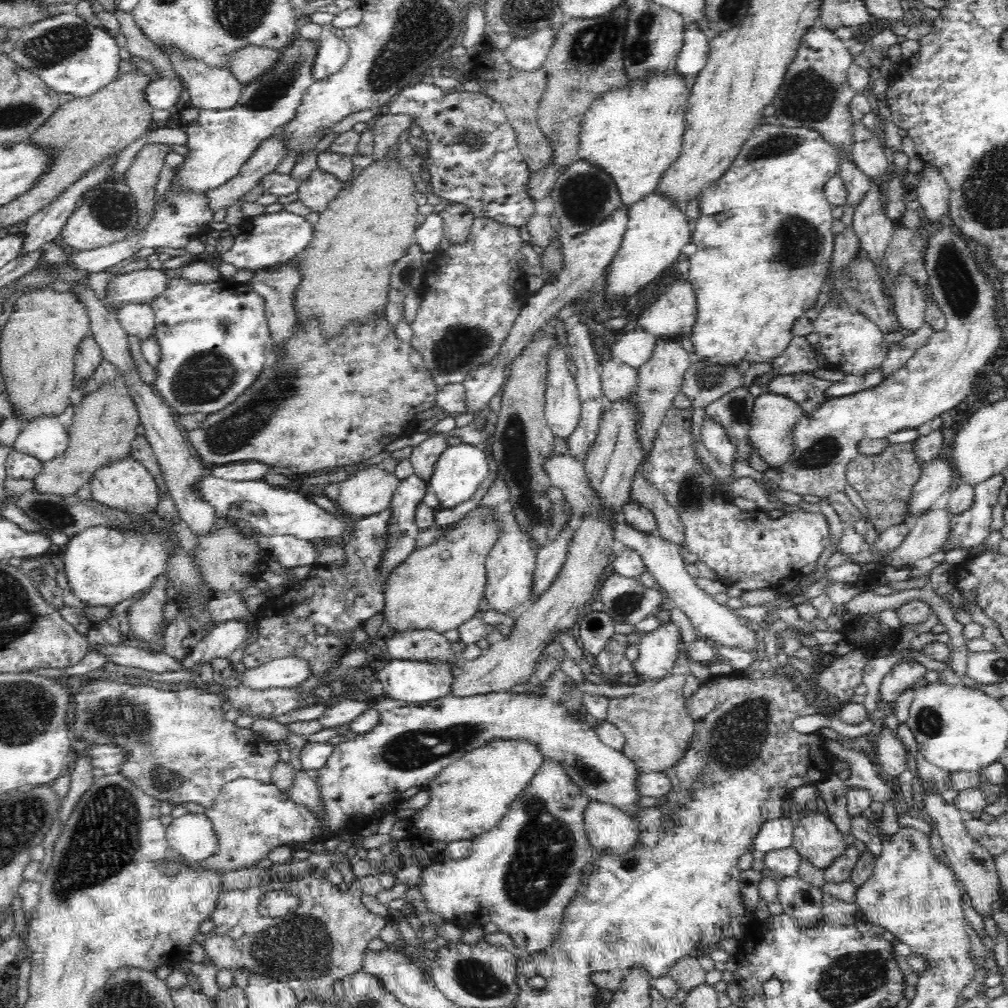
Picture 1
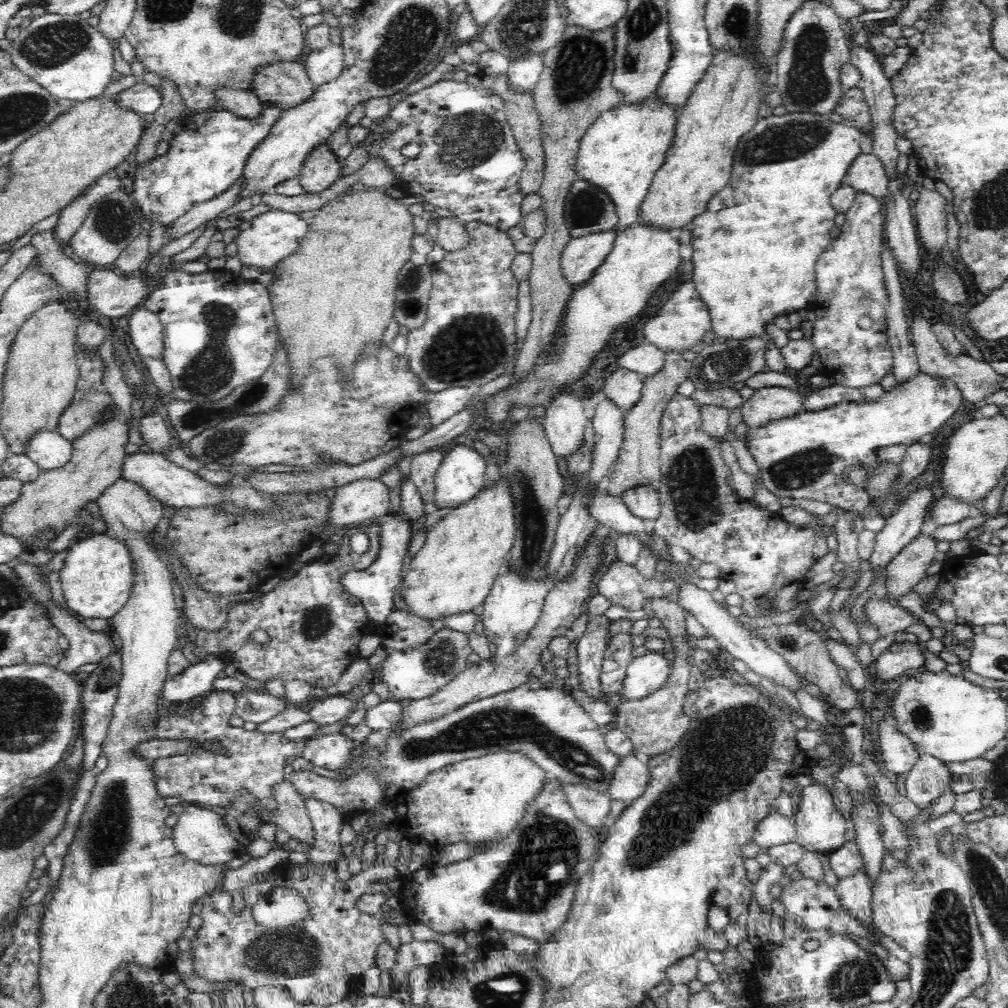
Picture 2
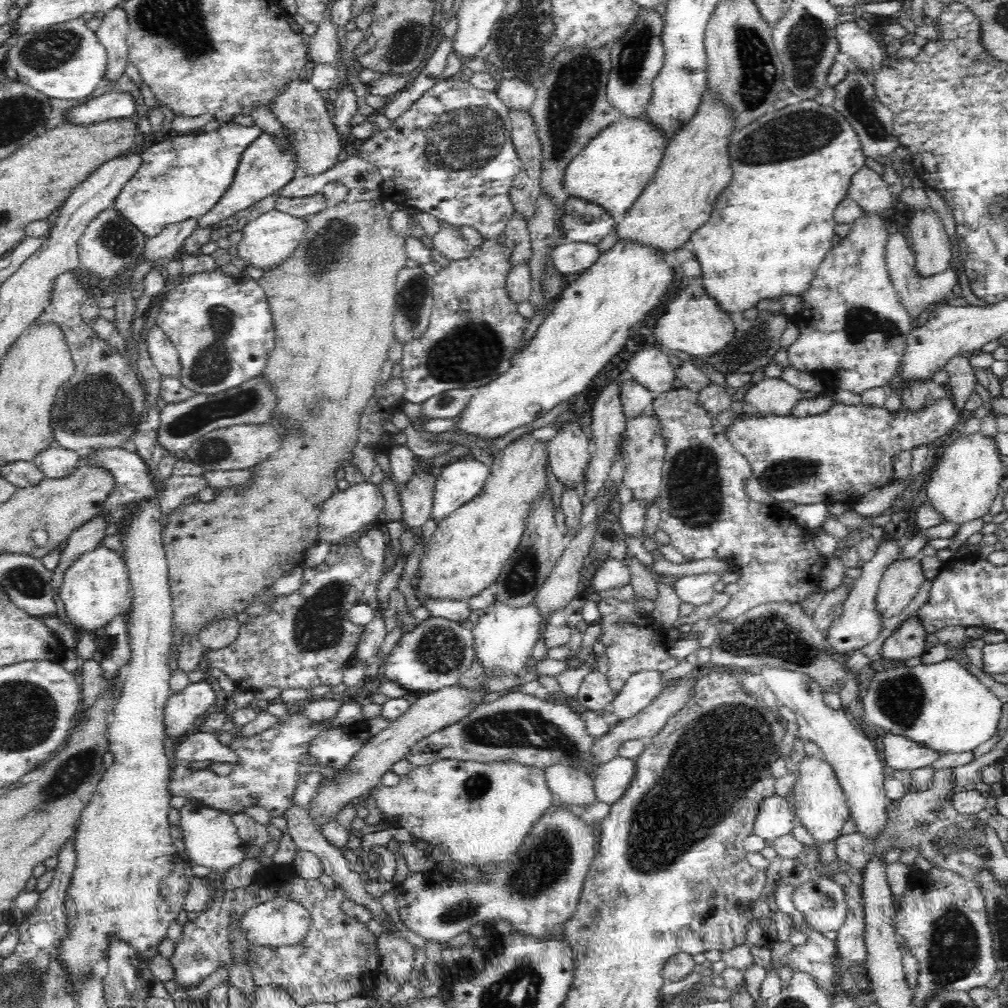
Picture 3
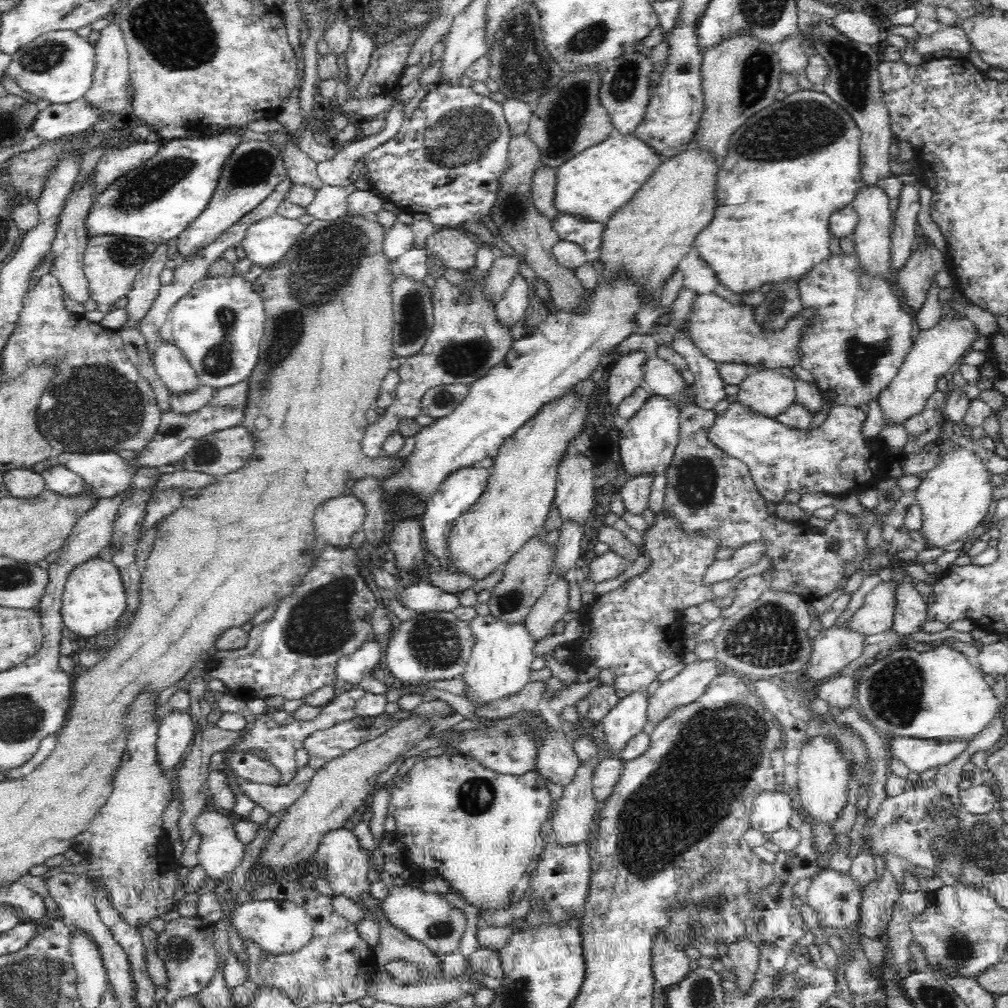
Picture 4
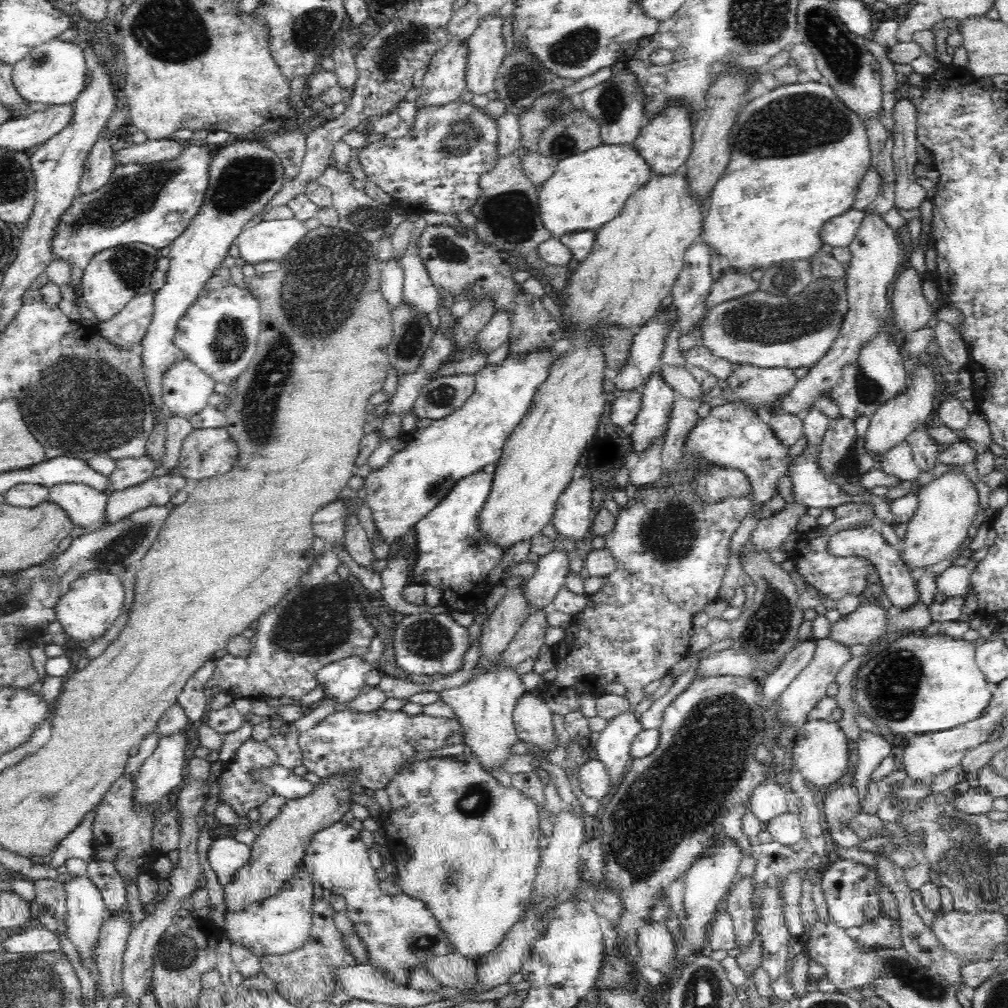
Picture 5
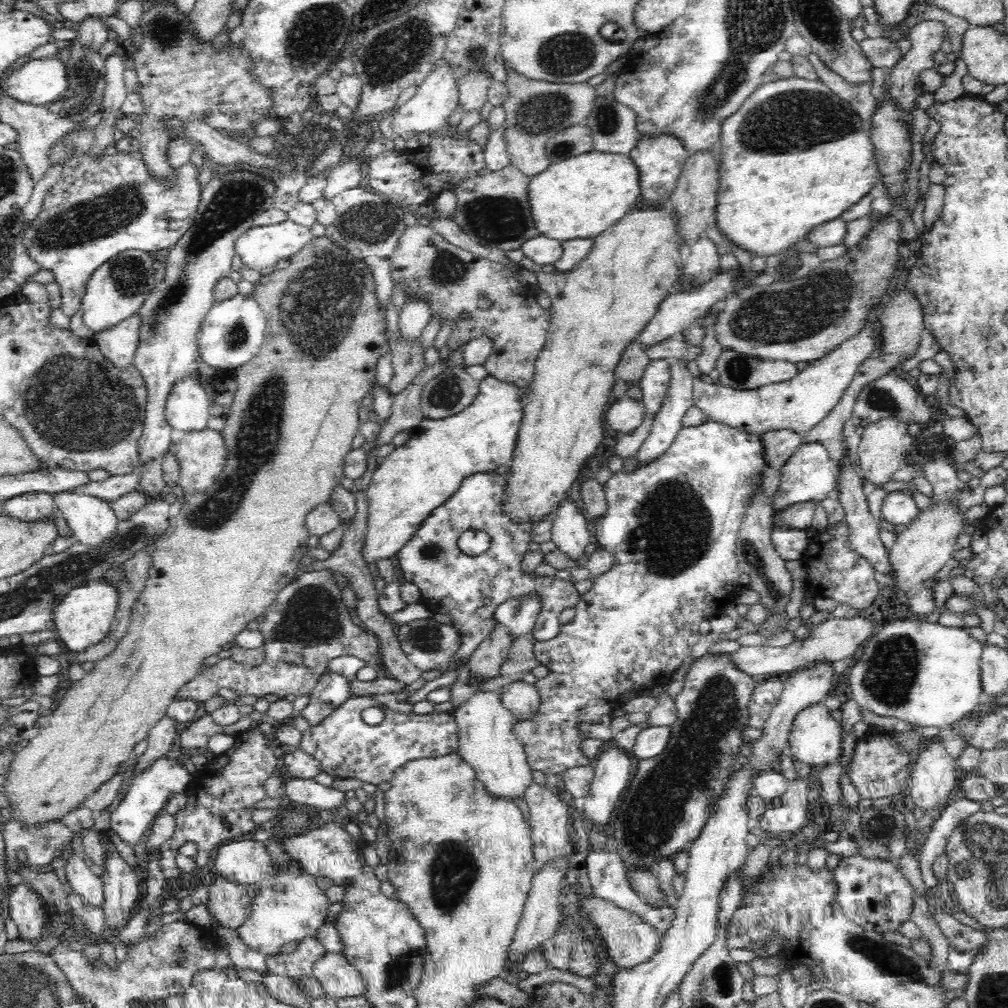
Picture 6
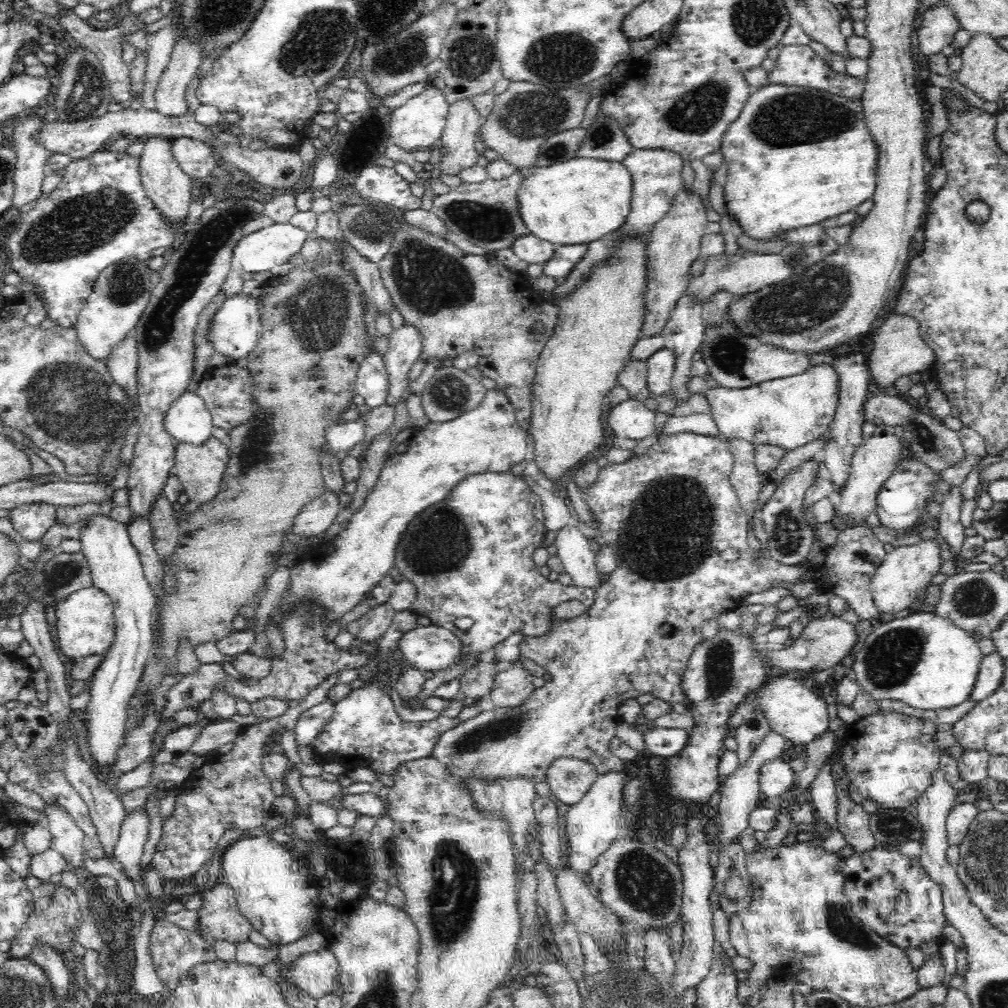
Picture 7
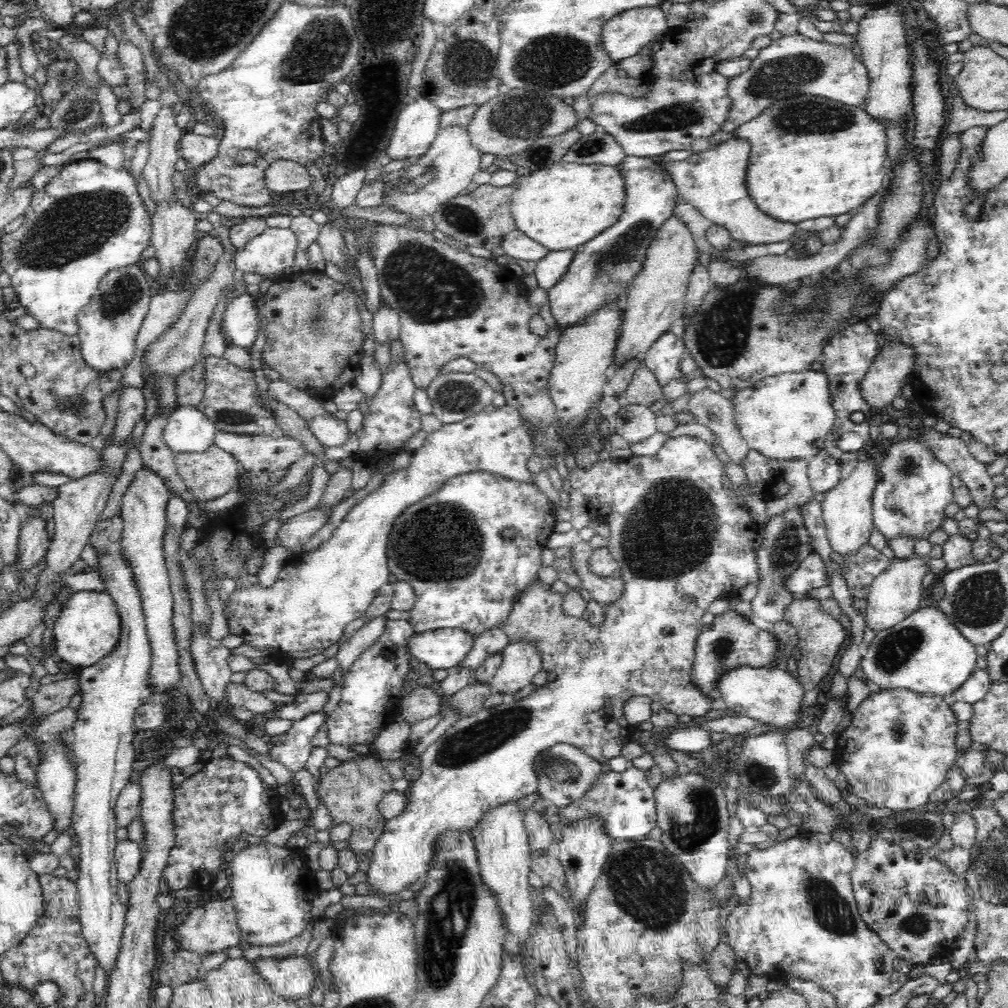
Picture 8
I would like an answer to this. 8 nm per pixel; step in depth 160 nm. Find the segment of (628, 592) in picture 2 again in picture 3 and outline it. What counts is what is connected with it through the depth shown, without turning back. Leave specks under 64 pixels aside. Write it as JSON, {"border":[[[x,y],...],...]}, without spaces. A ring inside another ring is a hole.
{"border":[[[608,558],[606,562],[598,566],[594,571],[594,579],[591,586],[598,592],[610,592],[632,584],[632,576],[629,566],[624,561]],[[716,573],[682,576],[674,579],[671,587],[677,594],[678,600],[684,604],[692,604],[696,608],[708,606],[712,602],[714,584],[720,580]]]}

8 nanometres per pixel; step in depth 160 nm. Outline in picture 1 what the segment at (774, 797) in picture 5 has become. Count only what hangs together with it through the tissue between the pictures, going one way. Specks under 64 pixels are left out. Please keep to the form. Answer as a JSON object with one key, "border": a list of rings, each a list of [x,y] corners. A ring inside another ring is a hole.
{"border":[[[790,816],[768,820],[754,838],[752,847],[764,854],[790,848],[793,843],[795,823],[795,818]]]}

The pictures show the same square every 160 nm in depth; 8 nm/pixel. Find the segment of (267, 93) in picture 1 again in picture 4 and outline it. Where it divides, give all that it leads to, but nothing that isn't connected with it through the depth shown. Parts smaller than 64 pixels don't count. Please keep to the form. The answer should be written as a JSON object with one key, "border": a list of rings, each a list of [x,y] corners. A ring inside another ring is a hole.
{"border":[[[232,130],[218,136],[186,136],[161,141],[160,150],[152,158],[120,176],[94,200],[86,218],[88,235],[132,235],[154,244],[174,241],[210,204],[222,170],[240,142],[242,136]]]}

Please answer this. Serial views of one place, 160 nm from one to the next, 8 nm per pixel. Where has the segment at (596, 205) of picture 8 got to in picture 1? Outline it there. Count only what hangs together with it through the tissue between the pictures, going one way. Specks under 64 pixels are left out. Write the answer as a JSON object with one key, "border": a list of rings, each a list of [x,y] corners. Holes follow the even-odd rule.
{"border":[[[676,68],[672,71],[648,72],[636,80],[629,80],[626,86],[604,92],[584,111],[579,134],[579,159],[588,160],[610,173],[618,185],[622,204],[628,205],[628,208],[645,194],[656,191],[664,172],[679,160],[692,84],[687,76],[676,72]]]}

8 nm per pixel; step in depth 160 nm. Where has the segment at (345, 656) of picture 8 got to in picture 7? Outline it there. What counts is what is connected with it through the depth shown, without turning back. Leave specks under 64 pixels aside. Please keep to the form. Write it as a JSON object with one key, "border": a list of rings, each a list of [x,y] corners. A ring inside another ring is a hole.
{"border":[[[390,601],[384,604],[377,604],[362,614],[358,620],[350,622],[348,631],[352,634],[354,639],[360,640],[364,643],[374,642],[387,632],[394,618],[396,609],[390,605]]]}

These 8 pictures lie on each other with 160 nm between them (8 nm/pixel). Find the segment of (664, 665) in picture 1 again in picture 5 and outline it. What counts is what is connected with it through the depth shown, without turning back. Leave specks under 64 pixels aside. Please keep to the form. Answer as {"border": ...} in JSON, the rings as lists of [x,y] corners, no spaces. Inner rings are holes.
{"border":[[[634,708],[622,711],[620,714],[607,719],[608,724],[604,726],[597,742],[595,742],[595,752],[598,754],[598,759],[606,764],[609,774],[611,775],[610,786],[617,786],[618,782],[624,778],[624,774],[628,770],[627,766],[631,761],[631,744],[632,741],[642,732],[642,716],[634,712]]]}

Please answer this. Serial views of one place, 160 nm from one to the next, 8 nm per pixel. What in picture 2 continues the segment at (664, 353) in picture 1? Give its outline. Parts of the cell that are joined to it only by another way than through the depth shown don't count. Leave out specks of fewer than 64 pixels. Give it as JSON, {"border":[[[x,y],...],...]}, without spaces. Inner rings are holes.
{"border":[[[664,351],[663,365],[652,374],[646,375],[639,399],[627,411],[623,412],[623,441],[620,445],[617,461],[613,471],[605,483],[611,496],[622,496],[628,490],[642,485],[652,485],[652,489],[660,491],[661,462],[660,454],[660,424],[662,414],[678,390],[682,382],[688,380],[690,361],[682,357],[681,352]]]}

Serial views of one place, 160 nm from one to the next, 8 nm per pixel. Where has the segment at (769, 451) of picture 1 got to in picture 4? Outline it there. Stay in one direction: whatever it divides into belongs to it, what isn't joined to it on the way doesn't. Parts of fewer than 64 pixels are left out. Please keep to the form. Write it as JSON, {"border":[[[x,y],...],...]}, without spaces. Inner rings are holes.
{"border":[[[762,368],[755,373],[750,373],[748,378],[739,385],[737,401],[748,410],[761,414],[765,417],[777,417],[778,414],[786,412],[786,409],[796,403],[795,386],[792,378],[782,374],[780,369]]]}

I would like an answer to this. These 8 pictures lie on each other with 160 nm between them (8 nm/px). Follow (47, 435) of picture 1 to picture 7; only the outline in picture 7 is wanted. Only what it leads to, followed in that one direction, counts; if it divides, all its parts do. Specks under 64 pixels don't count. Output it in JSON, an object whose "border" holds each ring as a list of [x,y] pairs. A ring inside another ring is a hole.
{"border":[[[94,512],[82,520],[78,540],[82,544],[81,553],[90,566],[93,585],[110,595],[114,603],[117,628],[114,643],[106,651],[104,662],[91,676],[90,700],[84,710],[76,710],[74,715],[80,720],[90,721],[88,742],[94,764],[100,769],[108,768],[110,774],[116,753],[124,744],[123,722],[129,700],[135,693],[149,652],[153,649],[152,614],[157,604],[151,584],[145,578],[140,554],[130,541],[126,524],[117,522],[110,515]]]}

